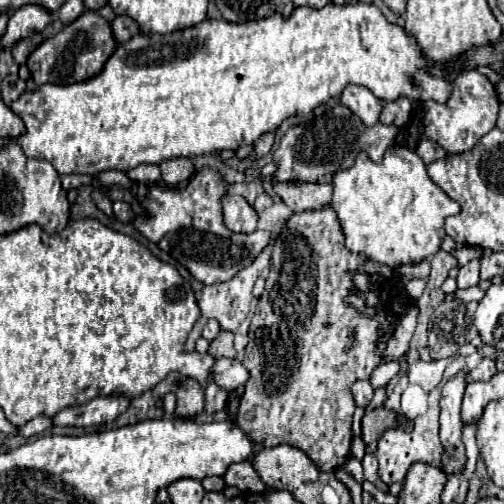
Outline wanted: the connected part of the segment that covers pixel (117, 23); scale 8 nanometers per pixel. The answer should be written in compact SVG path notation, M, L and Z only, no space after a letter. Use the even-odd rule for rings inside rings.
M116 16L116 20L112 22L112 30L118 44L124 44L128 42L128 38L140 34L140 26L130 16Z

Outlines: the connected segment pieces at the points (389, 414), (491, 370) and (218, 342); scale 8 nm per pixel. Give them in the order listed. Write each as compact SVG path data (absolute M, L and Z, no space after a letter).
M384 406L376 410L368 410L362 418L361 428L361 438L366 442L366 452L374 452L378 438L384 434L384 430L396 428L396 412Z
M484 358L472 372L470 372L470 380L490 380L496 374L496 364L490 358Z
M222 332L218 334L216 340L210 342L210 356L214 358L236 358L236 350L234 350L234 334L230 332Z

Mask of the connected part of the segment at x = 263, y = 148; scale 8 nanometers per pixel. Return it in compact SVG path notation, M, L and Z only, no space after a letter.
M264 134L264 136L260 136L260 138L254 142L254 150L252 150L254 158L266 156L266 154L272 150L272 144L274 144L274 134Z

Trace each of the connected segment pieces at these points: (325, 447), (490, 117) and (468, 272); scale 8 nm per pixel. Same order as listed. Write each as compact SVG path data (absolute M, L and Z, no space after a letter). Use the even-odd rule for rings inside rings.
M332 208L294 214L274 244L266 290L258 300L248 332L250 342L242 364L250 372L250 378L240 400L236 426L258 446L290 444L304 450L322 472L336 472L350 456L352 414L356 408L350 386L354 380L368 380L372 370L384 364L382 352L388 338L382 338L376 346L376 328L380 324L344 304L344 296L356 290L350 272L360 272L364 262L364 256L354 256L344 246L344 232Z
M470 70L470 72L464 72L456 80L454 92L446 104L428 100L424 102L424 110L426 110L424 114L426 138L444 146L448 154L460 154L460 152L470 150L478 142L478 138L482 138L496 126L498 96L496 96L494 84L484 74L480 74L478 70Z
M472 260L468 262L466 266L460 266L458 270L458 276L456 276L456 282L458 282L458 288L470 288L470 286L478 286L480 282L480 262L478 260Z

